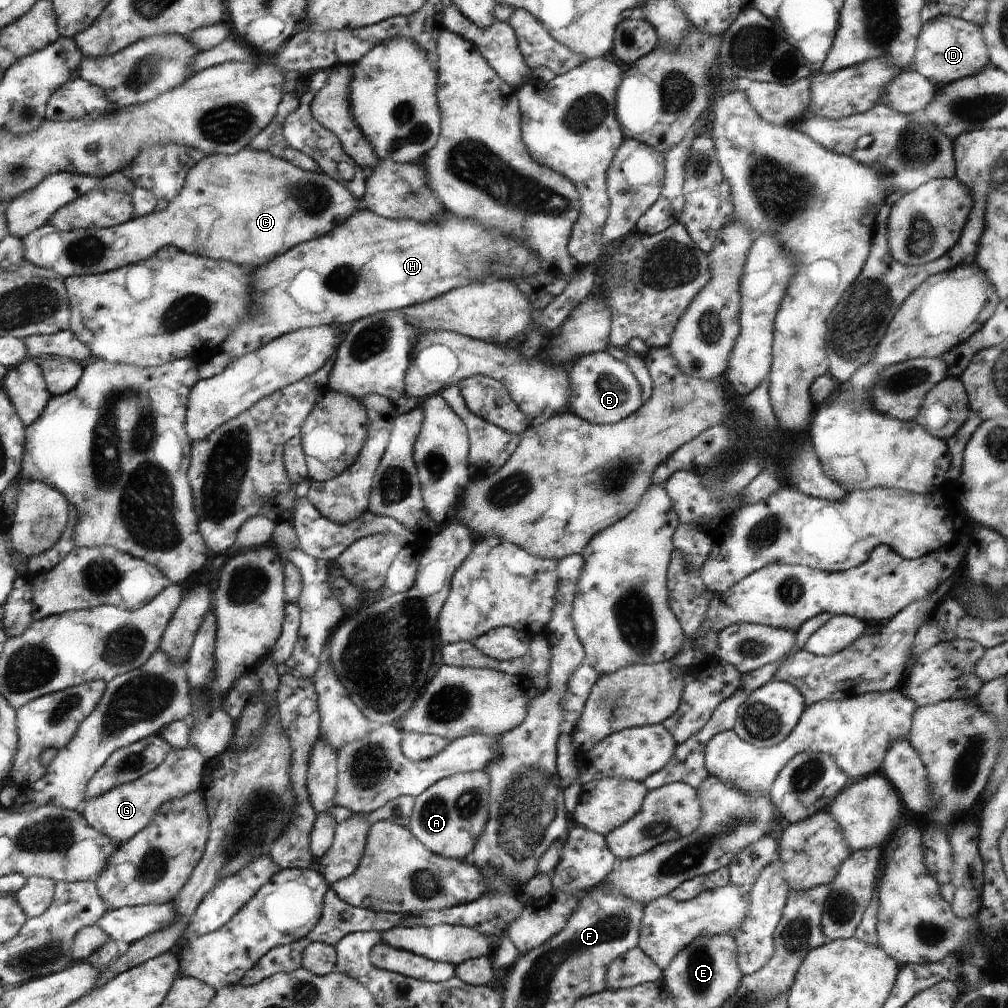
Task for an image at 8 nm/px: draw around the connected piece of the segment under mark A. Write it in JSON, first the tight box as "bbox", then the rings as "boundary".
{"bbox":[408,771,490,860],"boundary":[[[486,771],[444,777],[415,797],[408,829],[432,854],[456,860],[469,858],[486,827],[489,790],[490,779]]]}

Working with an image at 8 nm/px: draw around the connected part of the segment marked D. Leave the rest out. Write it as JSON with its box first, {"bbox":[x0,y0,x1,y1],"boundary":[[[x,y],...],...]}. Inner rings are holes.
{"bbox":[910,15,990,85],"boundary":[[[950,15],[935,17],[922,26],[919,35],[920,54],[915,54],[916,62],[913,62],[910,68],[937,85],[950,85],[961,78],[979,73],[990,64],[990,50],[983,29],[962,17]]]}

